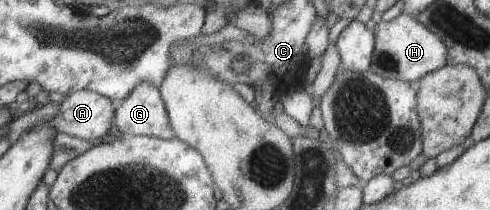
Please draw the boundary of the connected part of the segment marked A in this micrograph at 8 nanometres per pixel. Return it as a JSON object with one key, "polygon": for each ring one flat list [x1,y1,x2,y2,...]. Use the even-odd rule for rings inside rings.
{"polygon":[[79,89,64,97,62,102,58,104,57,114,48,124,55,131,55,134,67,133,95,144,106,139,112,126,114,107,115,102,110,98,90,90]]}

